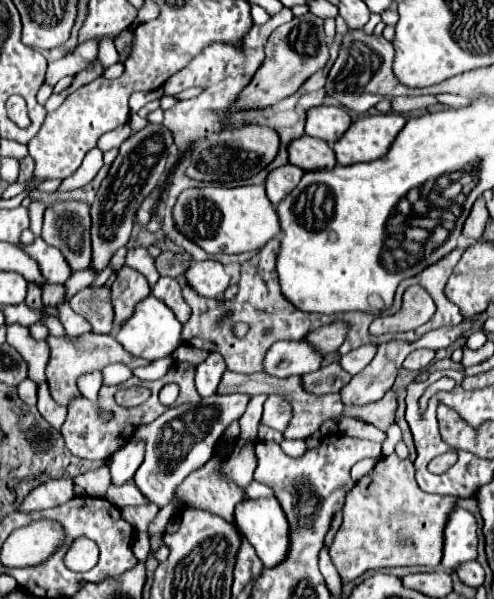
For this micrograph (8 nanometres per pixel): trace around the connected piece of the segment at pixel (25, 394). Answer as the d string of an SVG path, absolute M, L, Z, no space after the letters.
M26 378L24 382L20 382L18 384L18 396L22 398L22 402L24 404L28 404L28 406L34 406L36 404L36 392L38 392L38 388L36 388L36 382L32 382L30 378Z

